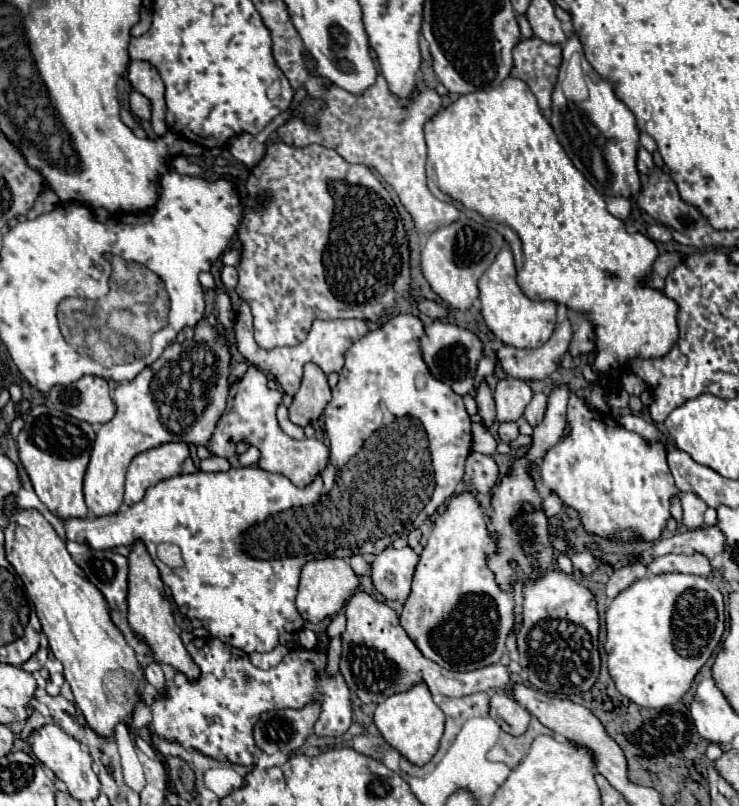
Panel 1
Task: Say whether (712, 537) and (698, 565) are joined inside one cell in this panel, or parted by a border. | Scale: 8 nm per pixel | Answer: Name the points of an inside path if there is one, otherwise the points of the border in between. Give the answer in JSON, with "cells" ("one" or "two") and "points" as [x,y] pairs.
{"cells":"two","points":[[646,565],[649,565],[657,557],[663,557],[663,555],[669,553],[683,555],[701,554],[710,562],[713,562]]}

